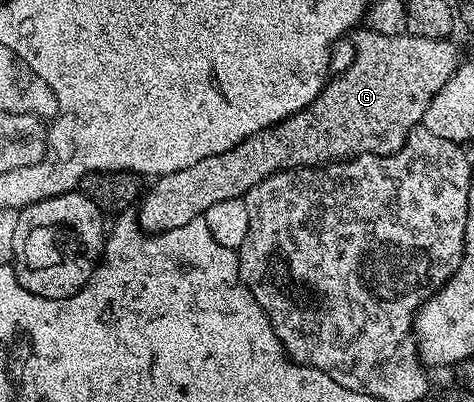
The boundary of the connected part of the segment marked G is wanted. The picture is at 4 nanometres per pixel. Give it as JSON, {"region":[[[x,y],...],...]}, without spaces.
{"region":[[[369,29],[355,30],[352,38],[355,45],[352,65],[342,74],[335,74],[307,107],[280,120],[276,126],[240,141],[240,145],[224,153],[204,157],[204,161],[196,161],[196,165],[188,165],[188,169],[157,176],[153,180],[154,188],[147,195],[145,192],[141,200],[141,222],[155,232],[167,231],[179,225],[188,225],[194,219],[202,219],[214,202],[245,197],[248,189],[260,185],[260,181],[272,177],[277,171],[324,167],[354,159],[358,155],[391,155],[401,149],[415,127],[423,122],[430,102],[458,72],[458,47],[450,39],[429,39],[409,33],[385,35]]]}

